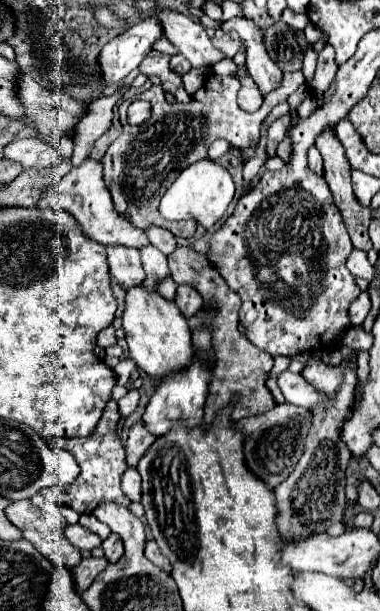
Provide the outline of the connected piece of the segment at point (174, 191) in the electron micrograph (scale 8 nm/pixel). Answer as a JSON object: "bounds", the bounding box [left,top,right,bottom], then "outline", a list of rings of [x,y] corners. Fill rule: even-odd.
{"bounds":[160,158,234,228],"outline":[[[206,158],[196,164],[190,164],[186,170],[180,172],[180,176],[162,196],[160,214],[166,220],[190,220],[192,218],[204,228],[210,228],[224,216],[232,198],[234,198],[234,182],[232,182],[230,172],[224,166]]]}

